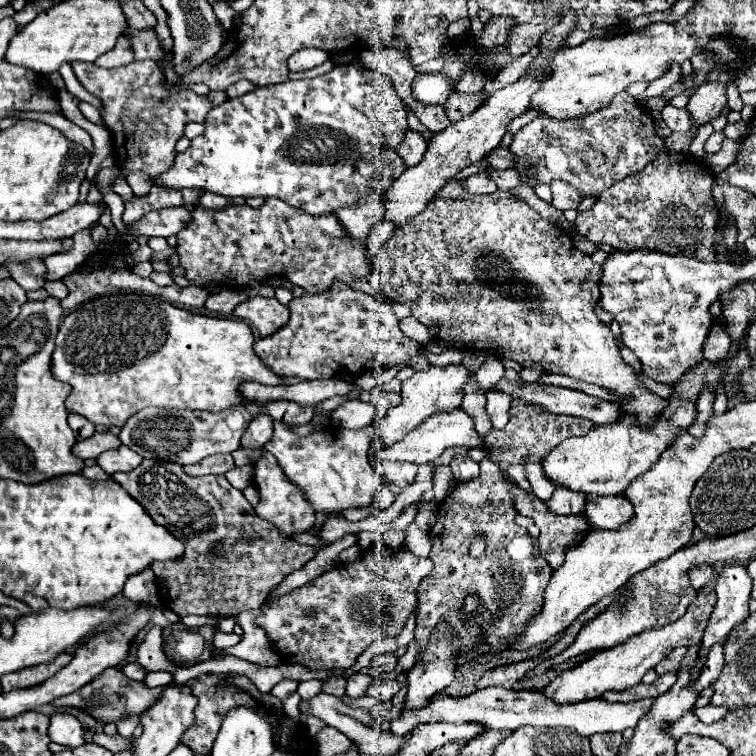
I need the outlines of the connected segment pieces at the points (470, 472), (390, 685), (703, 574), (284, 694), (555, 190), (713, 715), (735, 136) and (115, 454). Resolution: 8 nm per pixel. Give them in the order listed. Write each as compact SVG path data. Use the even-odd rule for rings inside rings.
M460 455L456 457L452 463L450 463L450 469L454 473L454 481L456 485L462 485L470 479L474 479L478 475L478 463L470 461L466 455Z
M386 677L386 679L374 679L366 693L384 703L384 701L390 701L398 693L398 689L400 689L400 685L396 683L396 679Z
M700 565L700 567L694 567L694 569L690 571L690 585L692 585L696 591L700 591L700 589L706 589L706 587L714 585L714 583L716 583L716 577L718 577L718 573L716 573L712 567Z
M284 679L275 685L270 693L282 701L288 698L291 693L295 692L298 688L298 685L299 682L297 681Z
M552 181L550 189L552 189L552 205L556 205L556 209L560 211L578 207L578 203L582 201L580 193L576 193L576 189L564 181Z
M706 705L702 709L696 709L696 715L700 721L704 723L714 723L714 721L720 721L726 717L726 709L724 707L716 707L716 705Z
M734 123L734 125L726 125L724 127L724 135L732 141L742 141L748 135L748 127L744 123Z
M120 445L118 449L112 449L112 451L106 451L106 453L100 453L100 457L96 459L98 465L106 471L106 473L116 473L116 471L132 471L136 465L140 465L142 457L132 451L130 447L126 445Z

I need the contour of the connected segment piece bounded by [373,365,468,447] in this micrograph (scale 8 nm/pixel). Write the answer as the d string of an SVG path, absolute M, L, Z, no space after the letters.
M448 365L448 367L430 367L428 371L418 371L414 373L408 381L402 383L402 401L400 405L394 405L388 409L386 417L374 419L377 425L377 436L382 439L382 447L394 445L402 437L406 437L410 431L414 431L418 425L422 425L430 415L436 413L438 405L440 411L450 411L460 407L462 403L462 389L464 381L468 381L468 369L462 365Z

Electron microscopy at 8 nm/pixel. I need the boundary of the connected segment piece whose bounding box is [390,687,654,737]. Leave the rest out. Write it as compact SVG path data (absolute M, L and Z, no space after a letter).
M488 687L488 689L478 689L468 697L452 697L446 691L440 691L422 709L406 709L404 713L400 713L390 723L390 729L398 735L404 735L410 733L412 727L420 723L446 721L446 723L478 723L486 729L500 729L500 731L514 731L520 725L570 727L590 737L594 733L634 729L636 723L650 713L652 701L654 699L640 699L632 703L608 703L604 699L590 699L572 705L556 705L554 701L548 701L540 691L512 691L504 687Z

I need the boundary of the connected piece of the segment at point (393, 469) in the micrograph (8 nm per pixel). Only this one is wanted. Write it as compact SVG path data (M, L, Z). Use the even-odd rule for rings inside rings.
M378 457L378 465L376 467L384 471L384 483L386 485L396 485L400 489L412 485L414 477L418 473L418 465L408 463L408 461L382 461Z

